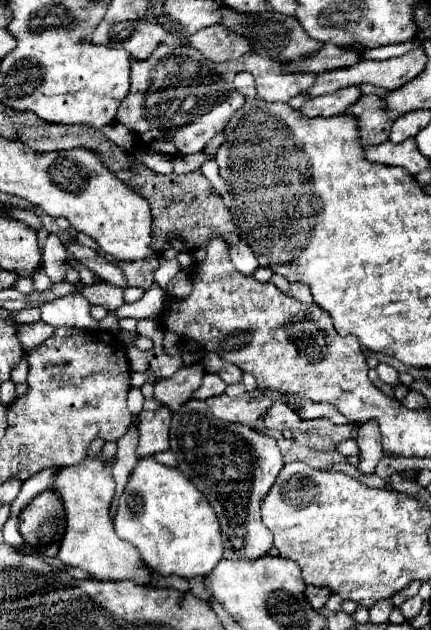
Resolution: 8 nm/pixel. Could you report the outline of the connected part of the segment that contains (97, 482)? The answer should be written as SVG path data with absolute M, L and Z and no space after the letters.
M105 442L103 450L91 458L87 456L81 464L59 468L53 474L51 490L59 496L63 510L65 510L65 534L61 540L61 548L57 558L63 564L77 566L89 572L97 580L135 580L139 584L149 584L149 570L141 564L139 552L129 544L123 542L111 524L109 506L115 496L115 482L111 476L113 464L117 458L115 442Z

